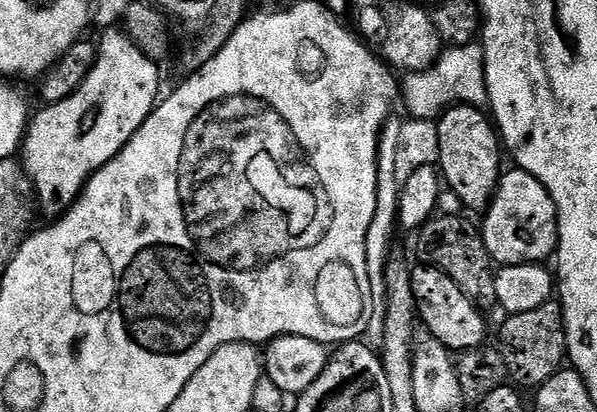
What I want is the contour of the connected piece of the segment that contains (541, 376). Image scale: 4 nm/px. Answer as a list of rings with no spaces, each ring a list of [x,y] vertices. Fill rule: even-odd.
[[[551,299],[545,305],[536,307],[536,311],[512,313],[505,319],[507,321],[503,323],[502,330],[498,333],[499,343],[497,344],[500,346],[500,352],[506,364],[509,380],[518,387],[543,385],[553,373],[563,368],[568,357],[566,321],[562,317],[561,304]]]

